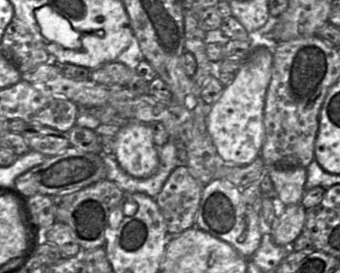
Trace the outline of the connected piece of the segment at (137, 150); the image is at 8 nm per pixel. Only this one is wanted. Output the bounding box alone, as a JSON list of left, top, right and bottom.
[114,120,159,179]

